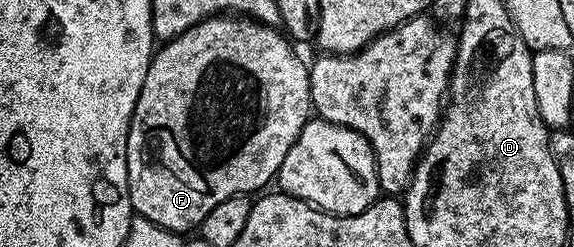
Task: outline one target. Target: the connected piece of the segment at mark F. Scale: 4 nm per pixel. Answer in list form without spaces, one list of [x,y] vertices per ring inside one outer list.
[[[250,16],[205,18],[175,38],[166,39],[156,49],[149,64],[149,72],[145,76],[145,84],[141,84],[141,96],[137,96],[137,104],[133,108],[127,137],[127,187],[131,197],[131,209],[138,217],[148,218],[153,224],[166,230],[194,231],[203,223],[205,216],[209,216],[209,212],[213,212],[213,208],[221,204],[221,200],[229,200],[238,194],[254,195],[264,189],[262,186],[270,178],[272,181],[278,175],[289,148],[293,148],[297,136],[313,114],[309,66],[295,55],[294,49],[296,47],[276,27],[267,26]]]

